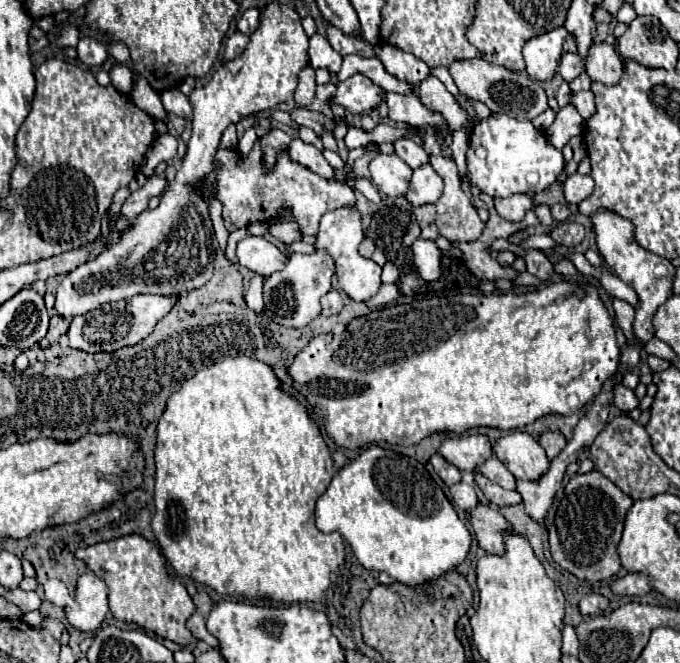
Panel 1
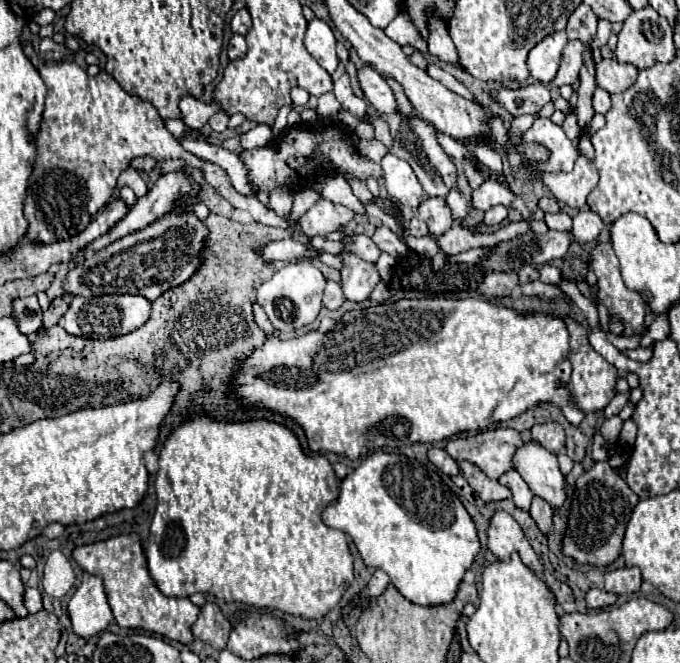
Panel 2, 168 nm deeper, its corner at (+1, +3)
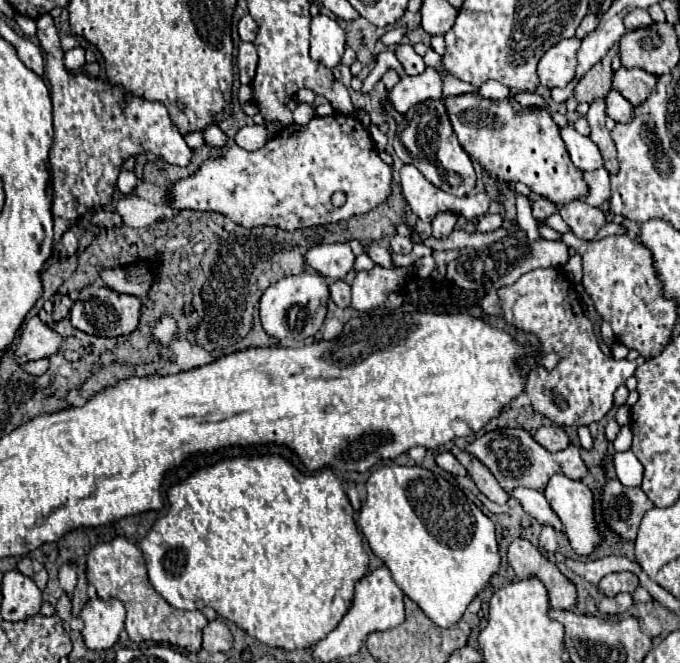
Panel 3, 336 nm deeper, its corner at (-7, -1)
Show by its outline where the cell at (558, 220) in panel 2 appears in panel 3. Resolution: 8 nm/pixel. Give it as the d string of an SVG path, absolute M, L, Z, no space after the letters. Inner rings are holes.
M572 201L564 205L560 215L580 239L594 239L596 233L606 225L606 213L600 207L592 207L584 201Z

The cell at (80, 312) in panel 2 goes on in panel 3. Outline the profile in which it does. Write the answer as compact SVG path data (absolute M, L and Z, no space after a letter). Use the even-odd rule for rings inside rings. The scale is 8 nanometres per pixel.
M86 285L80 291L78 301L74 301L70 309L70 321L76 329L90 335L100 335L100 337L120 337L120 335L132 333L138 327L138 317L140 317L138 297L122 295L108 287L96 287L96 285Z

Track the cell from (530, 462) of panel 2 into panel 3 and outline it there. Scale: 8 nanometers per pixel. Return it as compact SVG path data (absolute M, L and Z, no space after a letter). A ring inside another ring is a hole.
M554 475L548 483L548 487L544 489L544 495L546 495L550 507L554 509L554 513L564 523L572 549L578 555L590 555L602 543L602 533L598 531L598 525L594 519L594 495L592 495L592 491L582 481L568 479L566 475Z

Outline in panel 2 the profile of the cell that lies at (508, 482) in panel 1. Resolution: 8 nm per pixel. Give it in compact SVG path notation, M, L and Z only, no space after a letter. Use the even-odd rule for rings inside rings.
M512 469L508 473L504 473L500 479L498 479L502 485L506 485L512 495L514 495L514 503L520 507L520 509L530 509L530 501L532 501L532 491L528 489L526 481Z

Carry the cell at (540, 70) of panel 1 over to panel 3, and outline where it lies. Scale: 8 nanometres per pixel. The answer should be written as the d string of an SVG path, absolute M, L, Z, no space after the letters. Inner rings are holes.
M562 39L552 49L548 49L538 61L540 83L548 89L566 87L576 75L576 51L580 49L580 39Z

